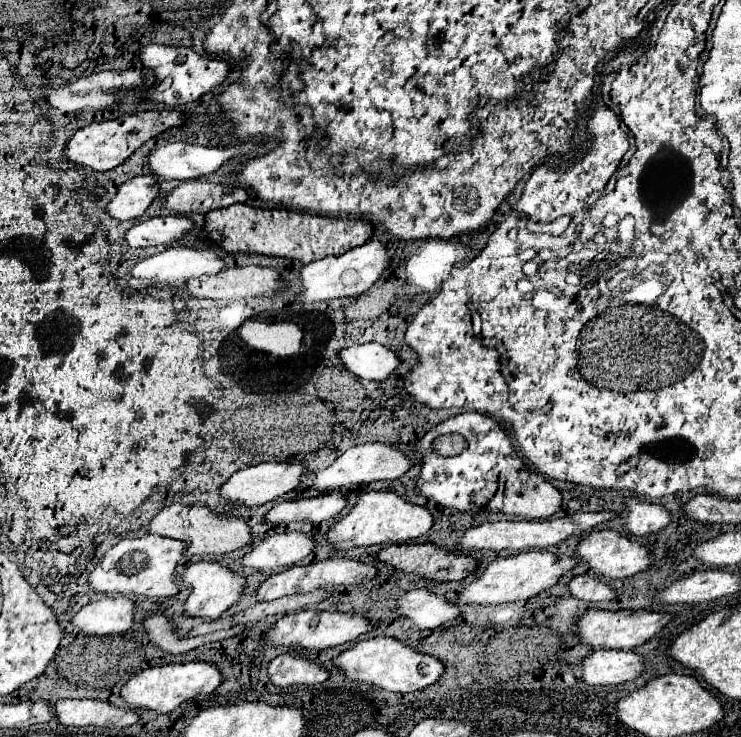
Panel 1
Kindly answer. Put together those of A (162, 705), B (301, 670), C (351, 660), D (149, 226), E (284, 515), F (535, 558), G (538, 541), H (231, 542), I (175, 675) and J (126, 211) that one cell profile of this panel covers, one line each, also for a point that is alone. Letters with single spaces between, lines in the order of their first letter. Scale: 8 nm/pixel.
A I
B
C
D
E
F
G
H
J

